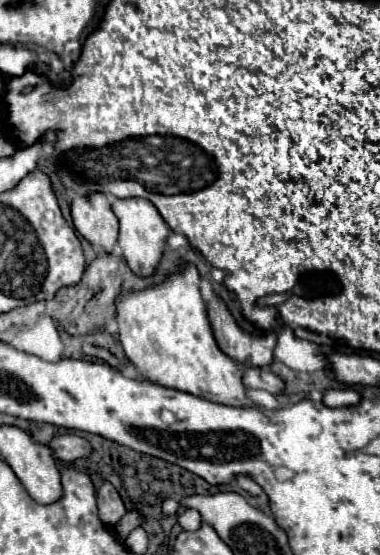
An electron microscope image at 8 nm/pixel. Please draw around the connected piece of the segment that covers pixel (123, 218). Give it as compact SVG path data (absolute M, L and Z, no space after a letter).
M114 199L112 209L120 221L118 245L122 249L124 259L128 261L128 267L132 269L132 273L140 273L140 277L154 275L154 271L160 265L164 253L164 241L170 235L170 227L166 225L158 209L146 199Z

